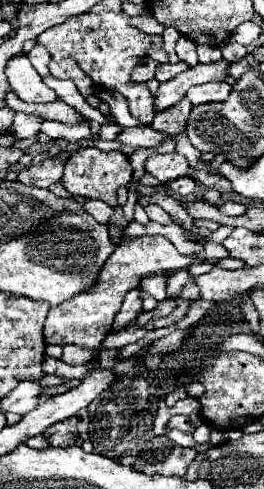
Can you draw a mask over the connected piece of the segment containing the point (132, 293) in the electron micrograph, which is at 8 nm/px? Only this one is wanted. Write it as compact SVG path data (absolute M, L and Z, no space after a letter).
M135 288L135 290L129 290L127 296L125 296L125 302L119 310L119 314L115 316L115 324L113 328L123 328L127 324L131 324L139 312L141 312L141 306L143 306L143 300L141 300L141 290Z

